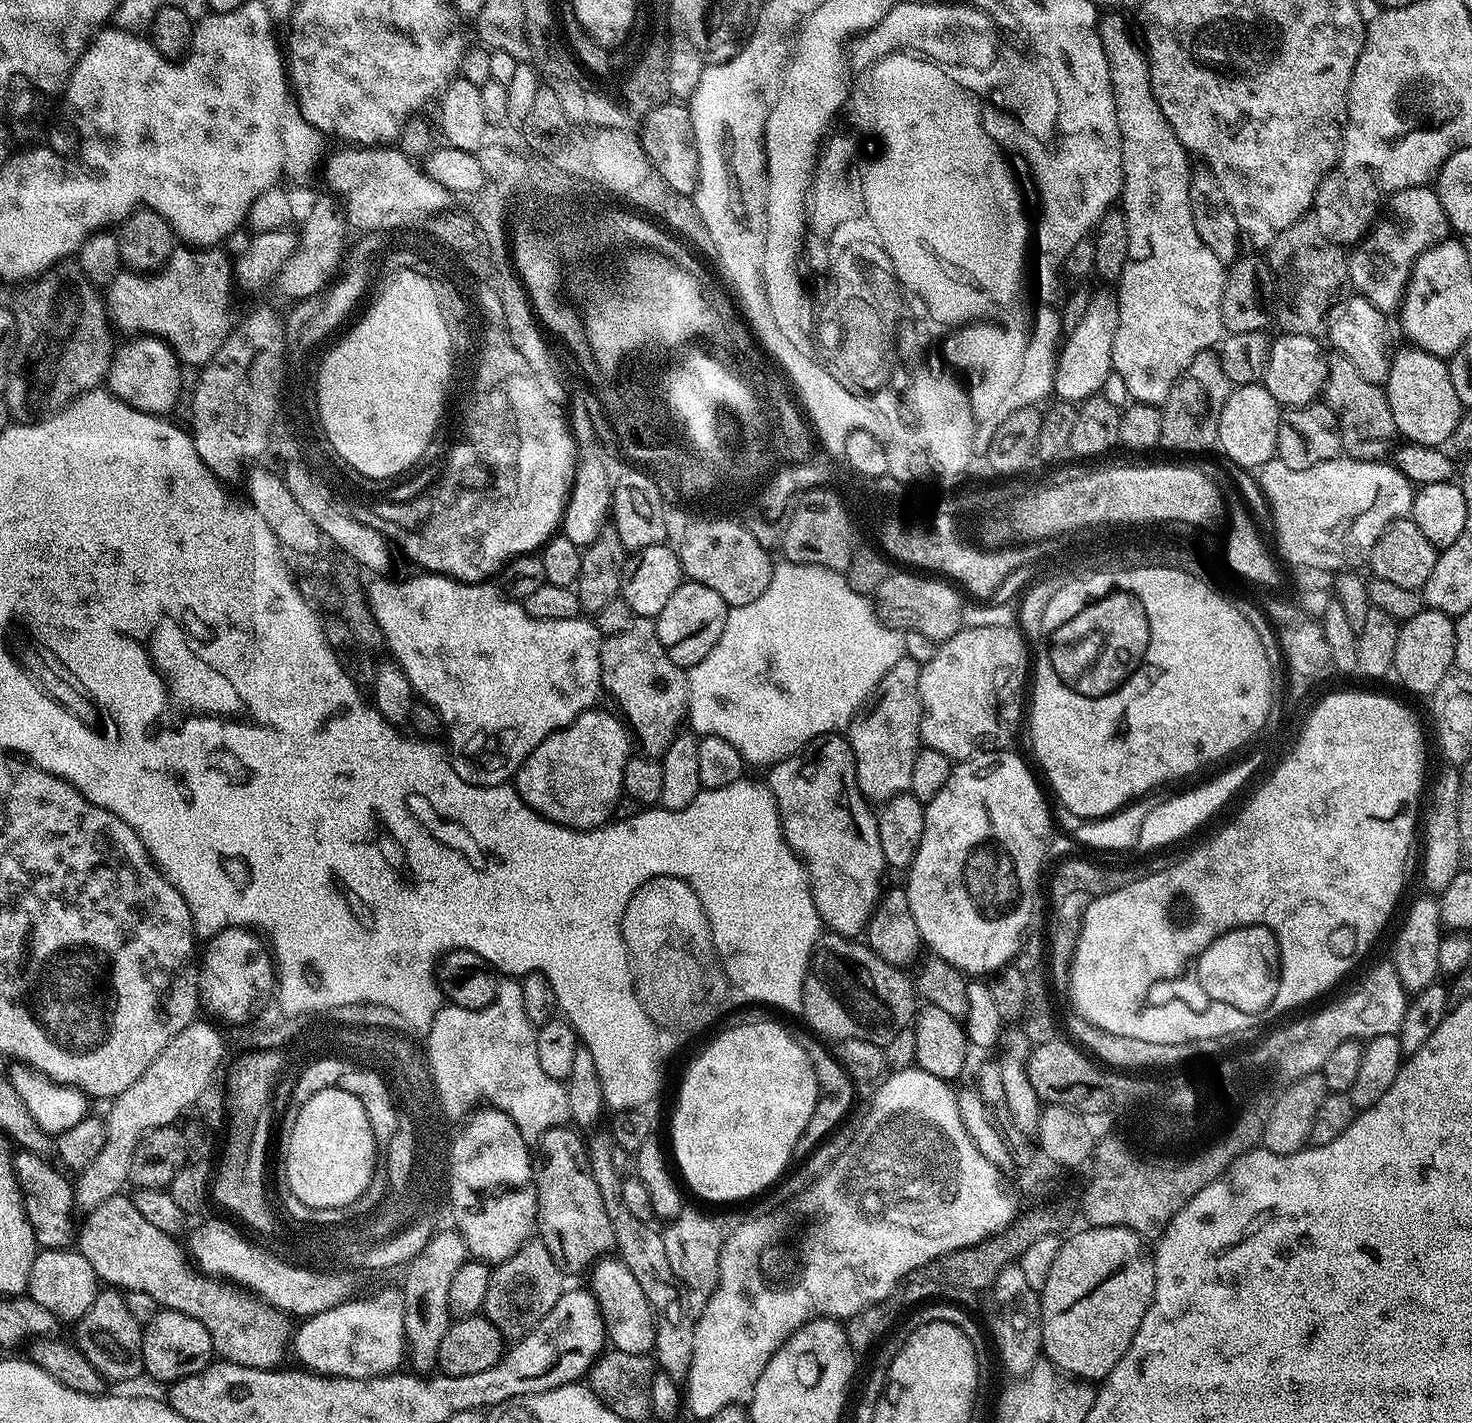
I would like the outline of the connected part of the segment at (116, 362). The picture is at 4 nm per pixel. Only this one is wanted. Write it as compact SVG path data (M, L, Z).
M154 336L132 338L129 344L115 349L112 354L112 365L106 377L107 391L117 396L123 404L148 412L151 416L163 417L175 409L182 394L180 388L181 361L172 347Z

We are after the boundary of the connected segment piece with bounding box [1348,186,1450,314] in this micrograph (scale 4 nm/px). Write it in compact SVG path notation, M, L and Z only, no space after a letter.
M1431 187L1407 188L1391 193L1387 200L1388 209L1383 209L1371 231L1351 249L1348 256L1348 279L1351 287L1374 306L1378 306L1380 312L1392 314L1402 303L1413 262L1427 248L1445 239L1450 229L1442 210L1442 202L1438 202L1438 194Z

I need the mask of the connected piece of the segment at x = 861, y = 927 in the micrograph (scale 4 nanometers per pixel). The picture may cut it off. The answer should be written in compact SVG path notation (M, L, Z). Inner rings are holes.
M840 734L815 736L795 756L779 760L777 764L771 765L767 772L766 785L776 799L784 841L800 857L800 862L808 873L816 913L820 916L823 927L833 928L831 931L835 935L845 938L859 937L859 932L861 935L867 929L868 922L882 899L880 883L884 880L886 863L882 842L878 842L877 813L873 805L864 799L858 786L856 763L850 742Z

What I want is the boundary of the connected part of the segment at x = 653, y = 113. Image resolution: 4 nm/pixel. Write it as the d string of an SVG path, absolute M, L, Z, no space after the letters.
M667 102L650 110L643 117L638 139L644 152L650 158L654 170L662 174L666 186L670 190L678 190L678 194L695 197L699 186L700 168L698 166L698 150L694 138L692 115L687 107L680 102Z

